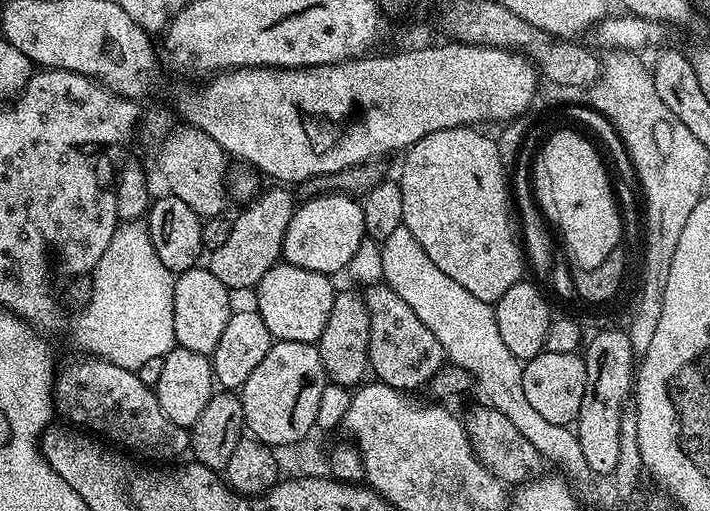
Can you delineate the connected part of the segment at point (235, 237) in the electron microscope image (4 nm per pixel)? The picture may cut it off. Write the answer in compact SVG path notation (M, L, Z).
M268 186L268 188L259 193L255 197L254 202L247 205L245 212L240 212L234 216L232 220L232 229L228 240L223 246L218 246L218 250L208 252L206 256L206 267L214 274L214 278L218 278L218 282L222 282L230 290L236 288L255 289L262 277L277 264L281 259L280 251L282 250L282 242L286 238L286 226L290 226L290 218L296 213L298 200L291 196L289 189L284 186Z

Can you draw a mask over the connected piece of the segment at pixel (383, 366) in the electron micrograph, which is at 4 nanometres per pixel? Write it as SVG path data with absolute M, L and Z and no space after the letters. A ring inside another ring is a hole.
M383 282L369 285L364 292L370 314L368 362L377 381L403 392L429 385L444 367L447 356L434 332L423 325L418 314Z

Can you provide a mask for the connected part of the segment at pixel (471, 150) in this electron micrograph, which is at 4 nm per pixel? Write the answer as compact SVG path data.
M465 126L426 134L426 138L403 153L404 165L400 168L398 183L402 190L403 227L418 238L418 246L430 254L430 262L434 262L442 274L454 278L458 286L470 290L474 298L495 305L496 300L525 275L526 256L518 243L517 233L516 236L512 233L512 220L508 217L510 180L507 175L504 177L506 168L499 158L496 140L480 132L483 131Z

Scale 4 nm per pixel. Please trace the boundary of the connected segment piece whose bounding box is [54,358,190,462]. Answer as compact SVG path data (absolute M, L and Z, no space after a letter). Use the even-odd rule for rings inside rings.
M99 358L84 359L88 360L70 365L54 380L54 408L68 419L65 421L69 425L87 430L105 441L113 440L108 442L121 444L116 445L121 449L133 448L144 456L153 456L156 462L172 462L168 460L189 451L189 429L166 418L162 406L158 406L154 389L146 386L146 382L142 382L133 369L119 368Z

